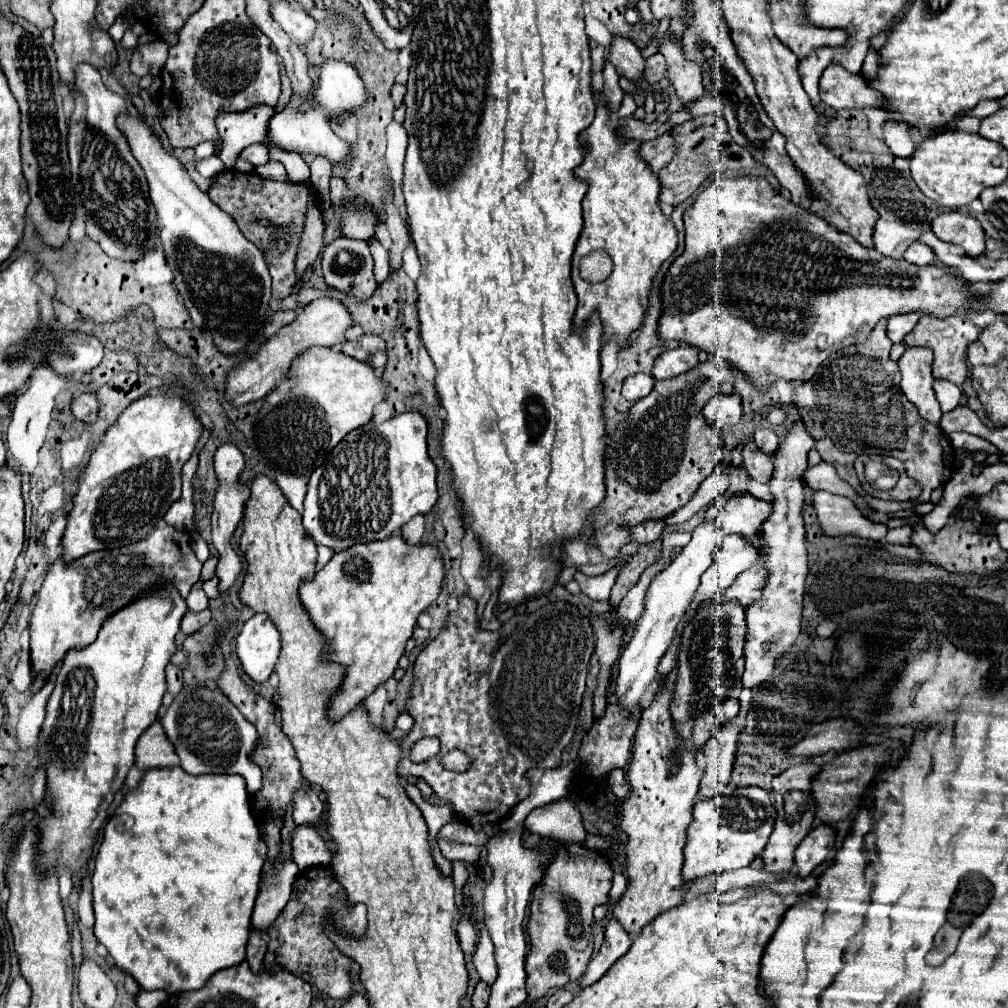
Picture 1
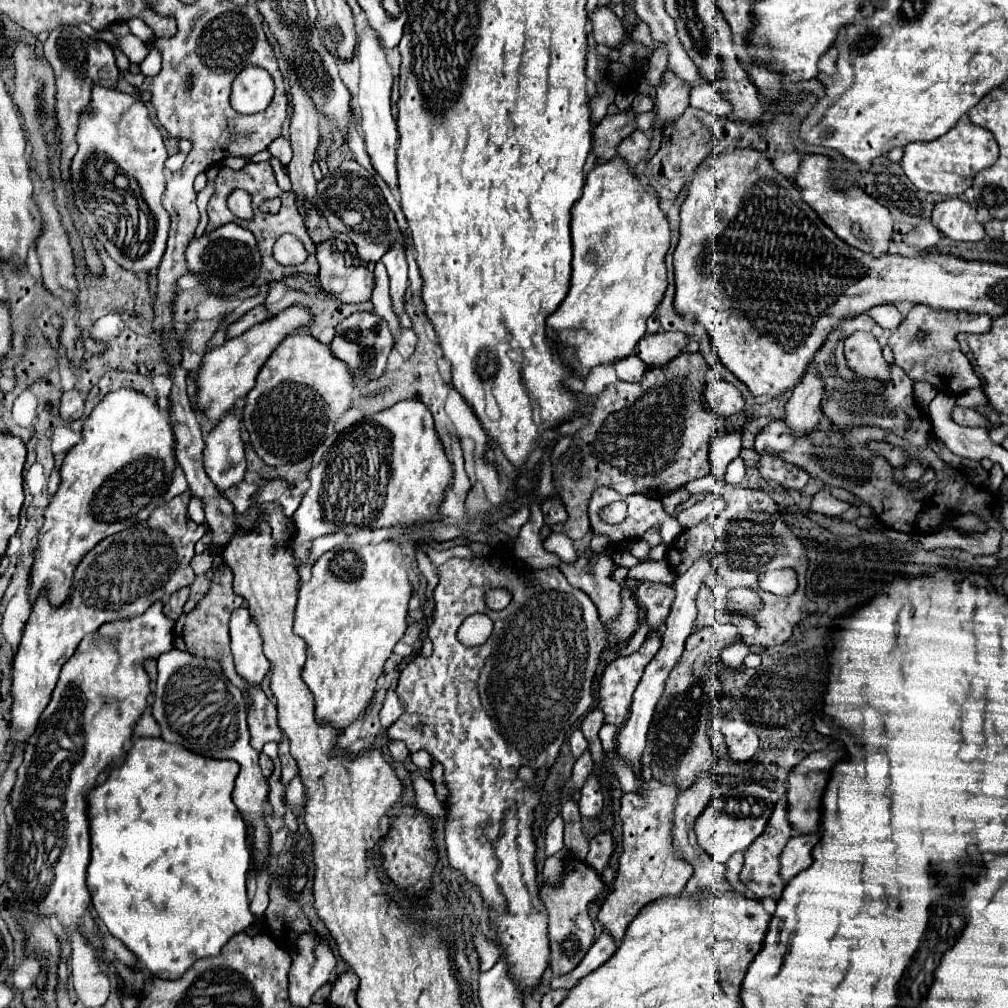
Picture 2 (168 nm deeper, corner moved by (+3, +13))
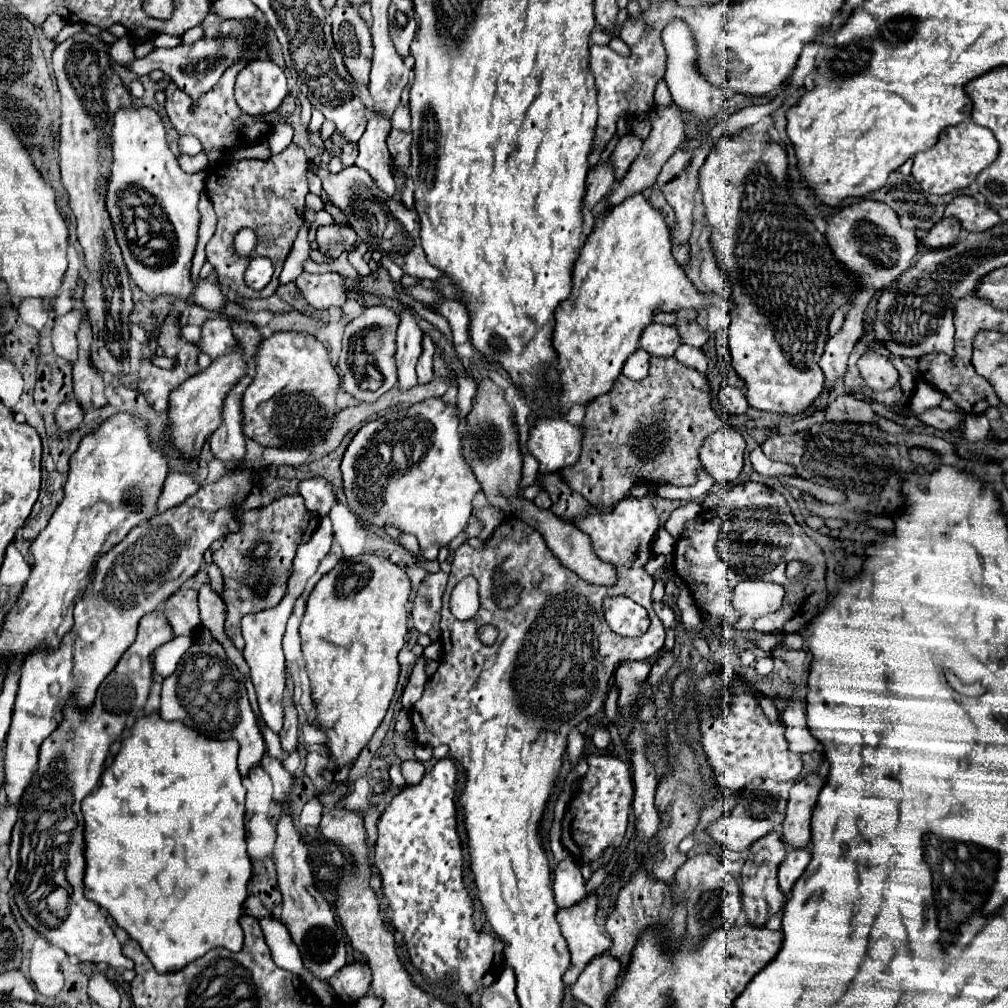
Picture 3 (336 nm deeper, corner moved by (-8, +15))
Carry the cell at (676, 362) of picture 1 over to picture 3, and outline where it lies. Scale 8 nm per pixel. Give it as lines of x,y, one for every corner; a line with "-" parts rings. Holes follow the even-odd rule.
650,323
640,337
640,347
654,357
672,357
678,345
680,345
680,335
676,327
670,325

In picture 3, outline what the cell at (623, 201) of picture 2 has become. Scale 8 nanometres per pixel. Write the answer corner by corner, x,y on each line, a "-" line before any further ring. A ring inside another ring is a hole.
636,193
618,205
602,211
594,217
592,233
586,237
580,257
574,265
574,287
566,301
562,301
554,313
556,327
552,345
558,353
558,371
562,381
560,409
566,413
576,403
588,403
590,399
604,395
614,379
620,375
626,359
638,349
642,331
654,321
656,313
678,311
678,309
700,309
700,307
722,307
730,311
730,299
716,293
700,293
690,279
684,275
682,267
672,255
670,229
664,215
650,205
644,193

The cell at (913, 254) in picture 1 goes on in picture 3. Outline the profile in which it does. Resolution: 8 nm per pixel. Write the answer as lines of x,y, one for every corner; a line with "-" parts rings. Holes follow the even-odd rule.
944,217
942,221
938,221
930,231
928,235
924,237
924,247
928,249
944,249
944,247
950,247
958,241
962,229
958,225
958,219
956,217

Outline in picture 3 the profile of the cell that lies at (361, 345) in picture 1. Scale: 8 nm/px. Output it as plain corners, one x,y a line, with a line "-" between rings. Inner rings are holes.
366,307
362,315
346,325
338,369
342,373
342,389
358,401
376,401
398,381
394,361
398,321
398,315
386,307

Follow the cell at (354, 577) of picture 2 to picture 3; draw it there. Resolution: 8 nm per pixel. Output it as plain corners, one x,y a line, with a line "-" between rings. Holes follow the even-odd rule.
372,553
372,555
358,555
354,559
340,559
336,563
336,567
332,571
328,571
316,583
316,587
312,589
312,593
308,597
308,607
306,607
302,625
300,625
302,653
304,653
304,659
306,659
306,669
308,669
308,677
310,677
310,683
312,683
312,701
314,701
314,707
316,707
316,723
328,737
328,749
330,749
330,755
336,757
336,767
338,769
344,767
346,763
352,763
358,757
358,753
368,745
372,733
382,723
382,719
386,715
386,709
388,709
388,705
390,705
390,701
394,697
394,691
396,691
396,685
398,685
398,653
404,647
406,635
410,631
408,629
410,611
406,609
408,599
410,599
410,579
408,579
406,571
400,565
396,565
390,559
386,559
382,555
376,555
376,553

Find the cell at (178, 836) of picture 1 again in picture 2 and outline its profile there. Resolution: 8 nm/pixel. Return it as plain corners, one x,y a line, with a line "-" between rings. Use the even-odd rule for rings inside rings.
139,737
133,741
125,761
121,767
115,767
107,781
103,785
97,785
91,789
91,795
87,795
87,817
91,819
91,861
87,867
87,889
91,893
91,903
97,911
97,917
107,925
109,933
125,943
127,949
131,949
143,967
147,967
155,977
159,979
177,979
187,971
197,959
213,957
221,953
221,947
239,931
249,929
257,923
259,917
255,917
249,911
249,901
245,893
245,879
247,869
251,867
251,851
245,841
245,823
239,815
239,809
235,807
231,799
231,791
235,785
239,773
239,765
229,759
209,759
203,755
197,755
193,751
187,751
187,747
179,747
177,743
167,743
163,739
145,739

